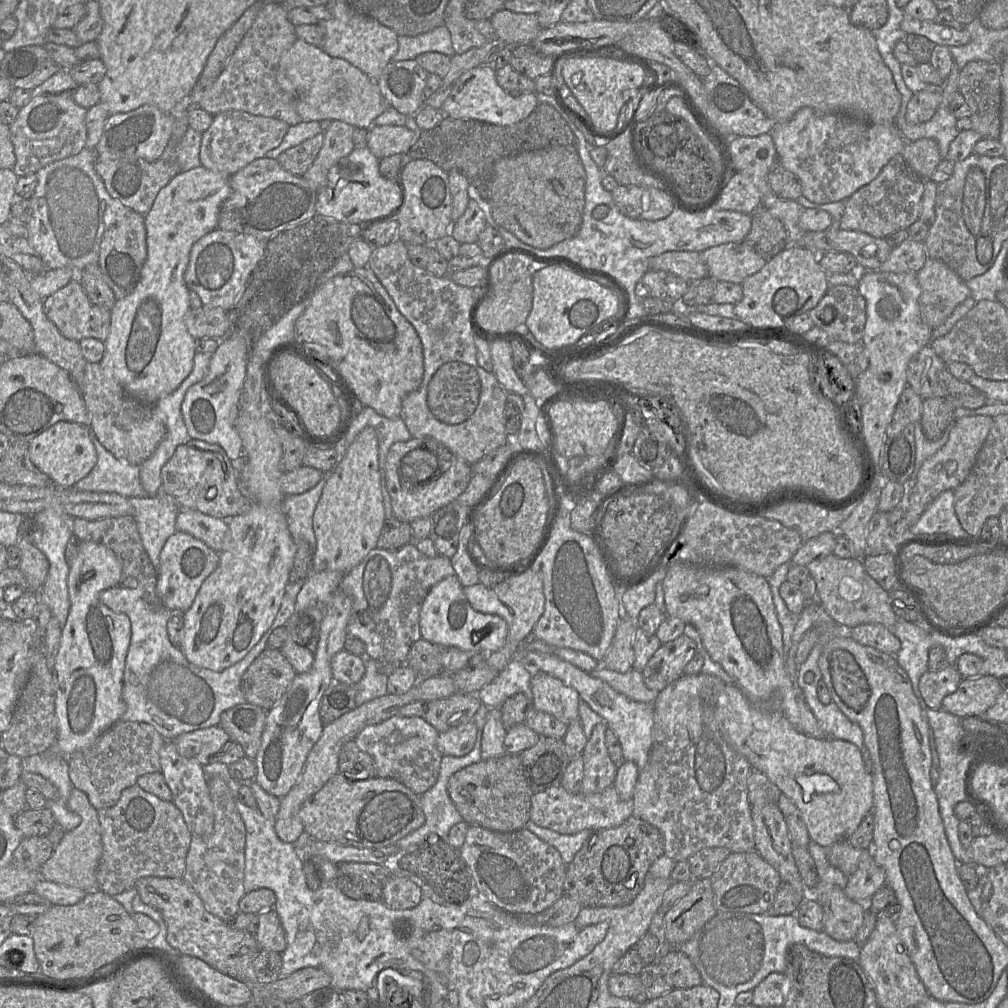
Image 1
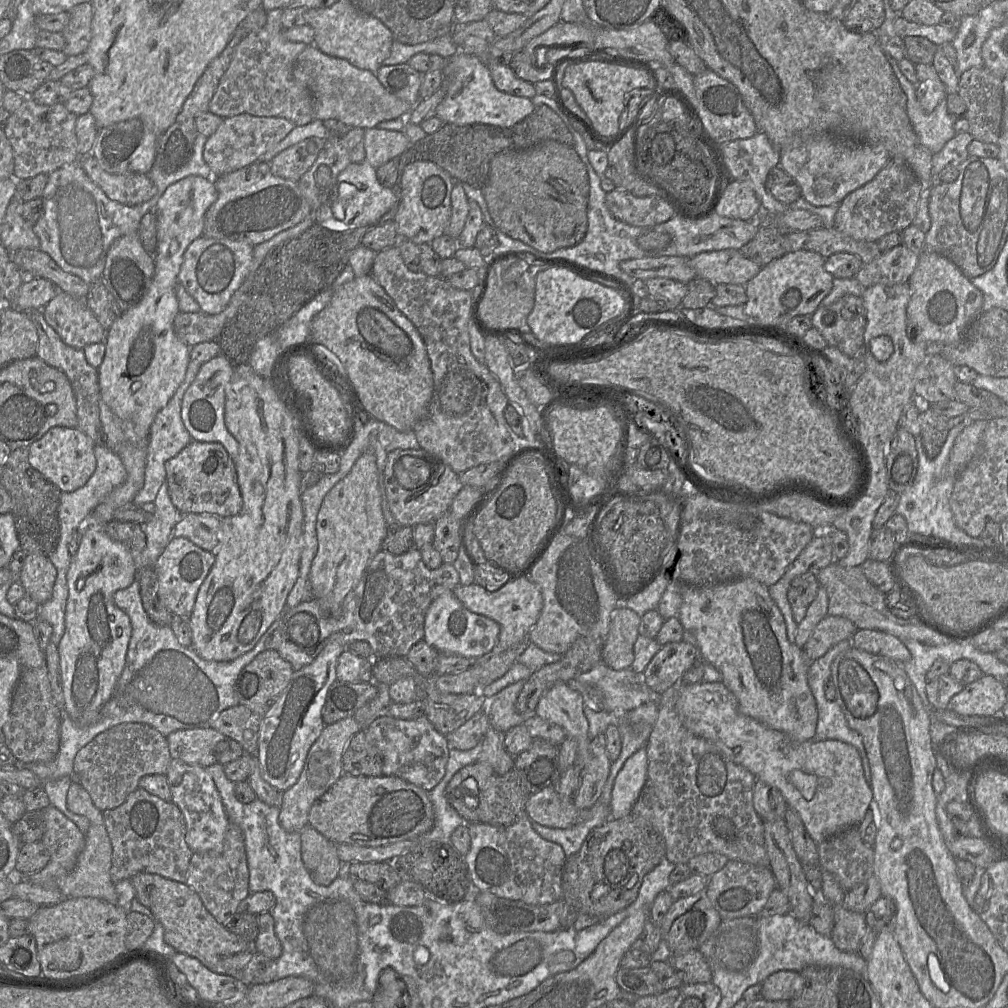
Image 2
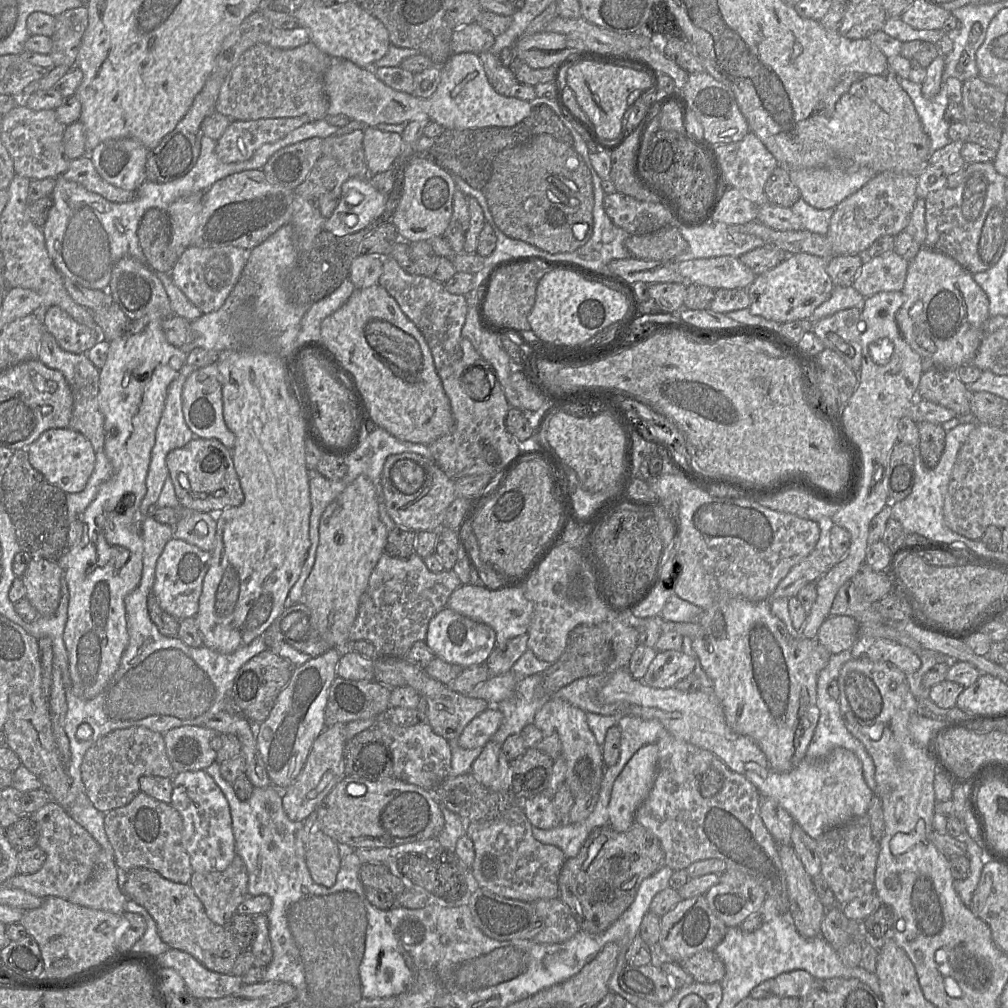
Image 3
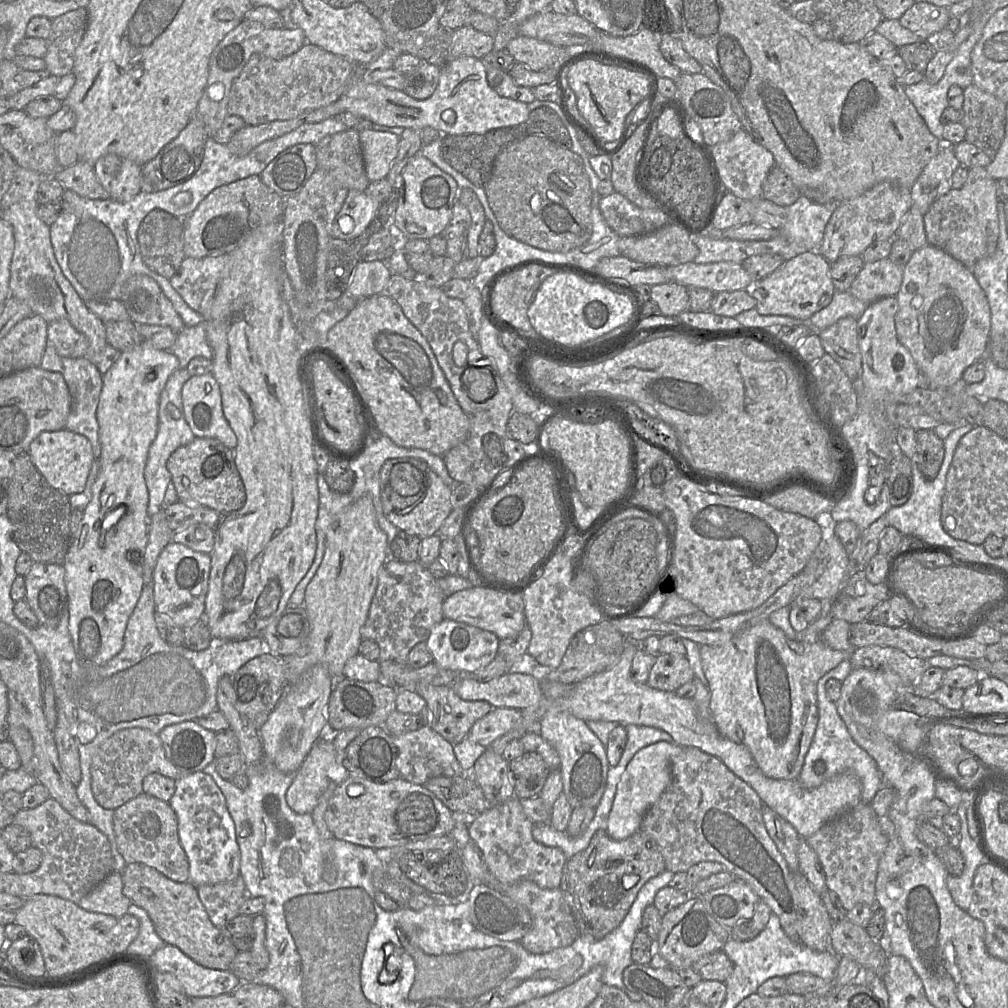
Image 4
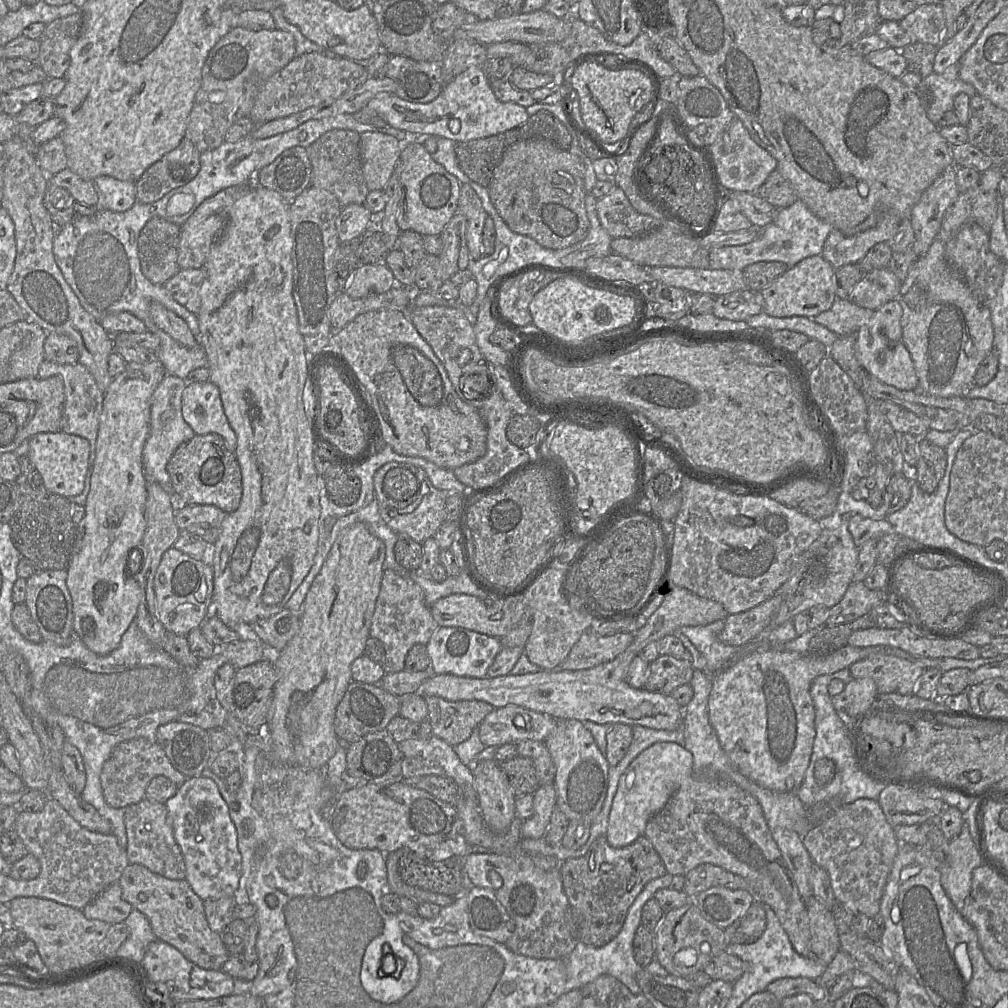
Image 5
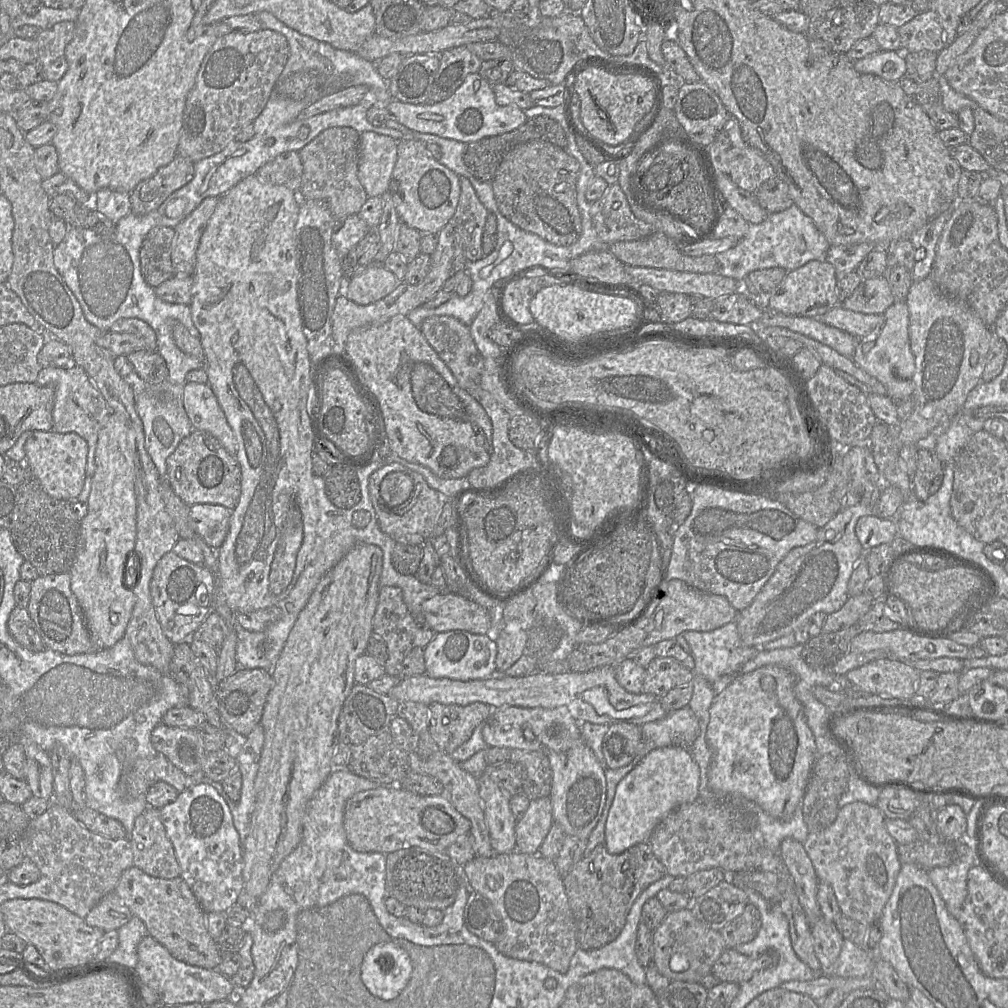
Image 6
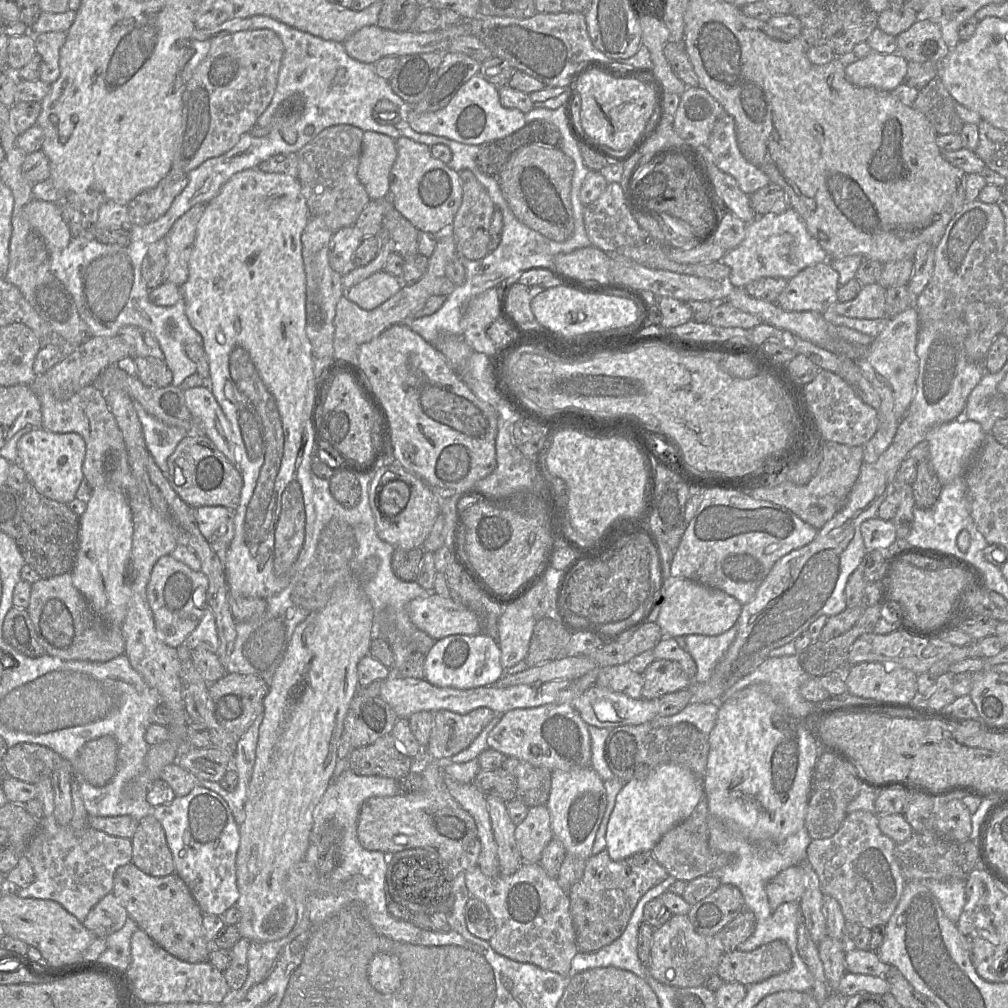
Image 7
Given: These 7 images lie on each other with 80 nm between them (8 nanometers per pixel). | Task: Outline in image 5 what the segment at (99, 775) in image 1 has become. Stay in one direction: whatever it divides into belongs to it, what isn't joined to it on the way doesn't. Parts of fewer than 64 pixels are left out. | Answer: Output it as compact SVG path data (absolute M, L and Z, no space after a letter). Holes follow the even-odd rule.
M134 738L118 744L104 763L100 781L103 796L107 804L113 808L124 808L143 800L149 782L157 776L164 776L178 787L187 779L171 764L164 750L157 742L145 738Z

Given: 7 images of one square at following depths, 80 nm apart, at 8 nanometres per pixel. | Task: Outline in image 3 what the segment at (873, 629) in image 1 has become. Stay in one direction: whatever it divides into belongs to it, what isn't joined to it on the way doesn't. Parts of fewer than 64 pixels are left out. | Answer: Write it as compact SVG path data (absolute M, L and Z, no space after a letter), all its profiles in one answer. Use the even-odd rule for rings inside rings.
M859 636L850 651L853 659L889 662L906 675L915 673L921 667L921 660L914 651L883 638Z

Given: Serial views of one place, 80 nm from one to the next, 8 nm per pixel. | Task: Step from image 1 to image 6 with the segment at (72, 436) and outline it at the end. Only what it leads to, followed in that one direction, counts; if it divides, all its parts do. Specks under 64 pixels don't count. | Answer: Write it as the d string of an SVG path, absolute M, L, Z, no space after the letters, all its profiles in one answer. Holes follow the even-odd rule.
M33 431L25 443L25 462L48 495L55 499L75 501L86 478L88 443L76 433Z

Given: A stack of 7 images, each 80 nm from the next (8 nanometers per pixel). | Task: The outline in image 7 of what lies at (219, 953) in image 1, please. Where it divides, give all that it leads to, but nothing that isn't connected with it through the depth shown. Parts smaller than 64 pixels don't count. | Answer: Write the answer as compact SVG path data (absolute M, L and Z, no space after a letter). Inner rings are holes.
M131 862L116 869L112 893L126 908L138 928L168 953L189 963L208 961L211 943L204 933L204 914L176 873L155 877L144 873Z

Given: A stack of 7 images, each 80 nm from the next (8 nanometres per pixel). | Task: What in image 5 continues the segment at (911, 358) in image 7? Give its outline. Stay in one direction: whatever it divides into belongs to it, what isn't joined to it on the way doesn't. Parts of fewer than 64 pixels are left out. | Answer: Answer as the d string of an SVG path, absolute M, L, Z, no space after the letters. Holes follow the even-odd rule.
M897 299L874 311L869 322L856 332L855 355L865 371L879 381L899 390L911 391L918 387L918 378L911 355L902 341L902 307Z

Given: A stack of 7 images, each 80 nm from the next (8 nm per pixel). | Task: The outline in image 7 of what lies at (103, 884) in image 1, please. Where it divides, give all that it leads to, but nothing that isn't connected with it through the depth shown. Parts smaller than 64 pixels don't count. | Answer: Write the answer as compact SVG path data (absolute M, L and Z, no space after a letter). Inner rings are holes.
M152 815L142 818L131 839L132 863L144 873L164 877L175 873L172 853L160 822Z

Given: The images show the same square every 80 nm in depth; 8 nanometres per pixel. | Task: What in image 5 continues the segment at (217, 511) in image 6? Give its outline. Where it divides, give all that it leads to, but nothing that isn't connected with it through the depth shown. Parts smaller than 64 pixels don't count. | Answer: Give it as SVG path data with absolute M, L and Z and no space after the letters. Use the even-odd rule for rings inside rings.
M177 504L175 522L182 532L201 537L213 545L218 539L227 513L214 505Z

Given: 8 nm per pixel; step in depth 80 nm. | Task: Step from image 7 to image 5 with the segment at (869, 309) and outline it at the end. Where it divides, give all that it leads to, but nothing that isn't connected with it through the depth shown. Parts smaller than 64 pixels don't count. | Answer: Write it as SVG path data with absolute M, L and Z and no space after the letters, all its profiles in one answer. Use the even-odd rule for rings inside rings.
M888 267L874 269L864 273L847 299L860 307L875 311L898 298L901 283Z

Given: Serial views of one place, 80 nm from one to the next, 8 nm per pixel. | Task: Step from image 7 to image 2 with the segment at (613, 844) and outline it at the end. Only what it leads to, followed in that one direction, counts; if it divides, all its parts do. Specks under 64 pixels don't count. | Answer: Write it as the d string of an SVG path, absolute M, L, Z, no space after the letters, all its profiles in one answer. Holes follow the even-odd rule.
M646 747L640 748L625 761L614 780L610 802L612 819L621 819L631 814L646 782L647 768Z

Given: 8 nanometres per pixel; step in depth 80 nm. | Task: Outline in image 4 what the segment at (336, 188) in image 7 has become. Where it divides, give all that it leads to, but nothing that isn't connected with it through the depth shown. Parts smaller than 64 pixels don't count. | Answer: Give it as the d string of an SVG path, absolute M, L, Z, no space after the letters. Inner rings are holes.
M356 129L328 135L316 145L317 168L328 172L348 190L365 191L368 180L360 143L360 132Z

